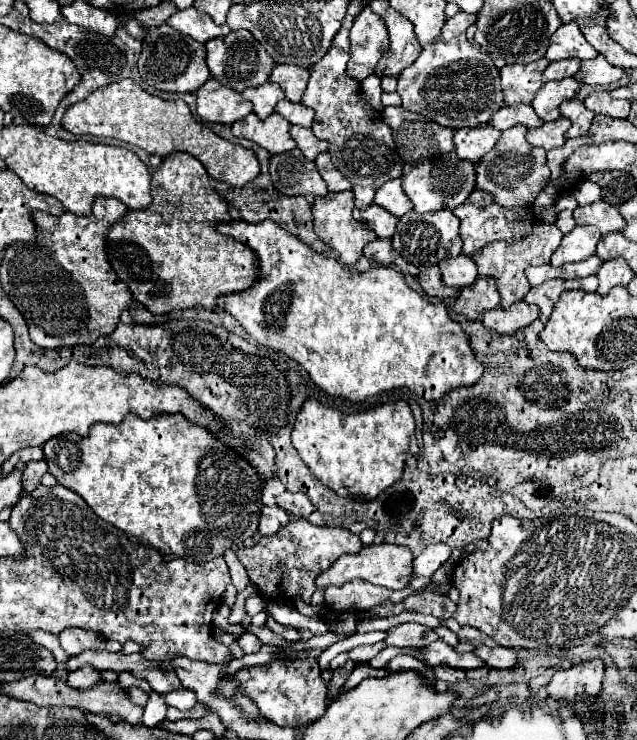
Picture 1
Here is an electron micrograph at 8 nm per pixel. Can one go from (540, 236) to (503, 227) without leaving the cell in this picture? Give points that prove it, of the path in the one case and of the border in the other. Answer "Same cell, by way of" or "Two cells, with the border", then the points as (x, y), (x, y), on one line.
Two cells, with the border (484, 247), (493, 241), (501, 240), (502, 242), (514, 243), (517, 239), (524, 239), (531, 233), (536, 222)

